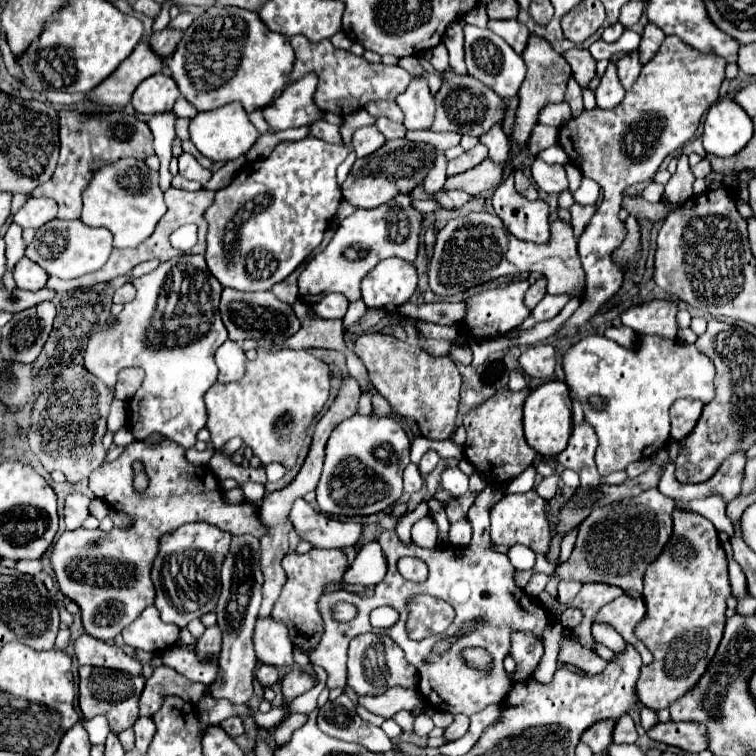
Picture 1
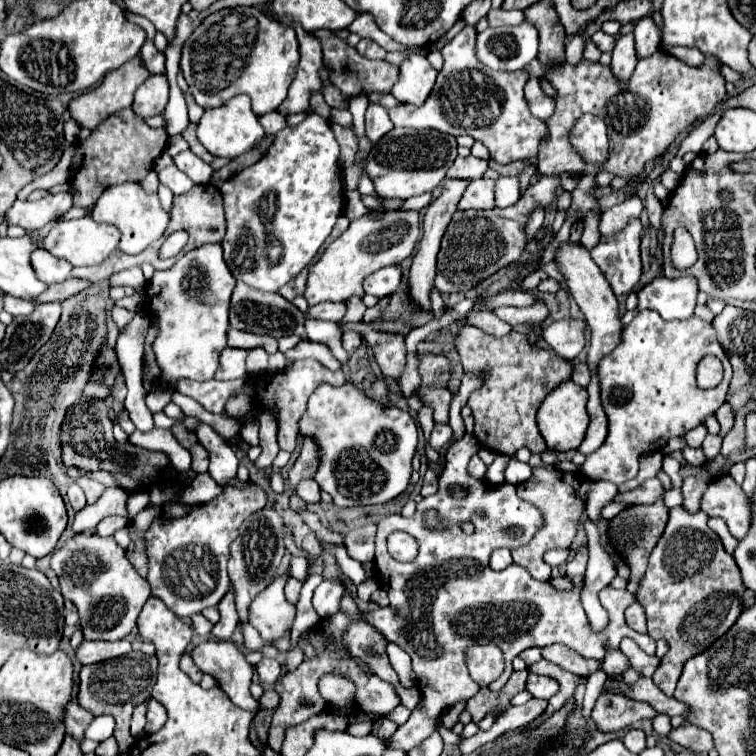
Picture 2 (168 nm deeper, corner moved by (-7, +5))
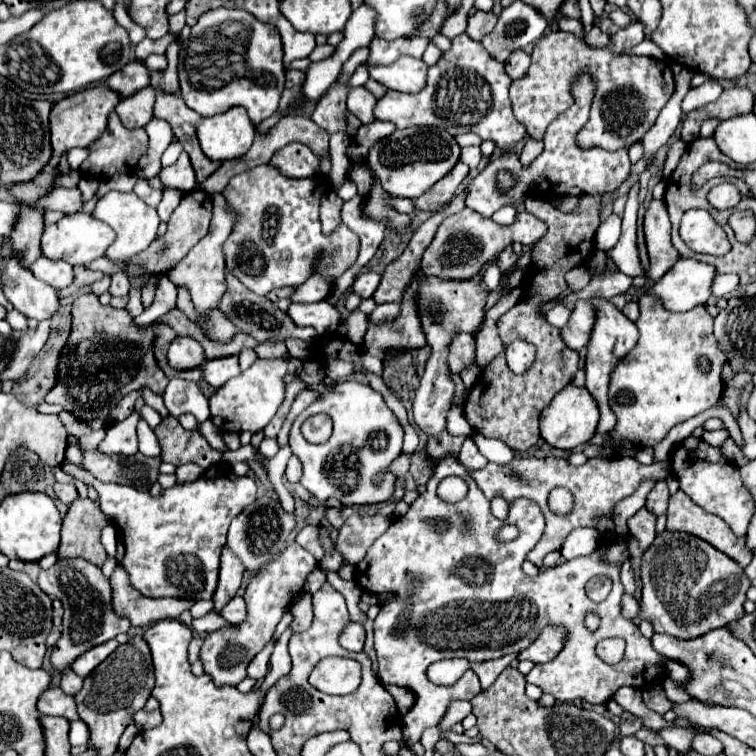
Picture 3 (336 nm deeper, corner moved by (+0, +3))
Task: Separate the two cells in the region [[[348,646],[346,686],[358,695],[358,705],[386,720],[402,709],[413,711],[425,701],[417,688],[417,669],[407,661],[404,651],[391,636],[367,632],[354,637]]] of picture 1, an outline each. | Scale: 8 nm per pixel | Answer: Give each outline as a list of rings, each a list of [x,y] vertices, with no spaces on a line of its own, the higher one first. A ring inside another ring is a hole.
[[[367,632],[354,637],[348,646],[346,686],[352,689],[359,698],[361,696],[379,696],[386,693],[387,689],[395,687],[417,688],[417,669],[407,661],[404,651],[399,648],[391,636]]]
[[[395,687],[387,689],[386,693],[379,696],[361,696],[358,705],[386,720],[391,719],[402,709],[413,711],[422,701],[425,700],[418,688]]]

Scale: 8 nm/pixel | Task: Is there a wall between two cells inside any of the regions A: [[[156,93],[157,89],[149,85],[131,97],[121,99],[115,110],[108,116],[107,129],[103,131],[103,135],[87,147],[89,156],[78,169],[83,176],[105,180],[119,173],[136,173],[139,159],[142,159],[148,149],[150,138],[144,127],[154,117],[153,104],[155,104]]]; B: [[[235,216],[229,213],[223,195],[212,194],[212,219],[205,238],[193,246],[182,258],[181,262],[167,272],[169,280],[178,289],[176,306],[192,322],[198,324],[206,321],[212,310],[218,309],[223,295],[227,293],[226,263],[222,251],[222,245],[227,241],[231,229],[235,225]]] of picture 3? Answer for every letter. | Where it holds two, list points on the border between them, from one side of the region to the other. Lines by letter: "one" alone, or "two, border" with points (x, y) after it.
A: two, border (113, 111), (127, 127), (143, 127)
B: two, border (178, 289), (183, 288), (188, 293), (197, 321)

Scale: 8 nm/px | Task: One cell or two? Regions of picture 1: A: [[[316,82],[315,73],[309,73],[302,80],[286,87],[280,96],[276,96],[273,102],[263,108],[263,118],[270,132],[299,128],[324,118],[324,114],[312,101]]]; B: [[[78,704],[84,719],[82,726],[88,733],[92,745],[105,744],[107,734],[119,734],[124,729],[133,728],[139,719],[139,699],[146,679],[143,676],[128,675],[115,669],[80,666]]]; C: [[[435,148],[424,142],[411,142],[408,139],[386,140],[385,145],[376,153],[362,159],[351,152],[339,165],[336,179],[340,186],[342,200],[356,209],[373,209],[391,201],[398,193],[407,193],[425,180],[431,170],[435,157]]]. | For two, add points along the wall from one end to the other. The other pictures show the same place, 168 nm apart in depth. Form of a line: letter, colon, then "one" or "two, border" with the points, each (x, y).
A: one
B: two, border (84, 718), (91, 718), (101, 714), (108, 721), (111, 731)
C: two, border (356, 158), (346, 177), (339, 185)

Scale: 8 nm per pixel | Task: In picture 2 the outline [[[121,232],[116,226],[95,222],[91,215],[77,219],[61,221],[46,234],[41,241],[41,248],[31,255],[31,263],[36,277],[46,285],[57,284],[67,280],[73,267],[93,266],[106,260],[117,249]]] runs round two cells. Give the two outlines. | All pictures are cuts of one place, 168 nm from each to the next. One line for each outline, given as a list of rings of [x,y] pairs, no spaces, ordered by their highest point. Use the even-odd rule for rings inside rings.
[[[88,215],[77,219],[59,220],[46,234],[44,241],[41,241],[41,247],[56,258],[70,262],[73,267],[86,267],[106,260],[111,252],[117,249],[120,239],[121,232],[116,226],[95,222],[91,215]]]
[[[43,247],[31,255],[31,263],[36,277],[46,285],[57,284],[67,280],[73,270],[72,264],[64,259],[56,258]]]

